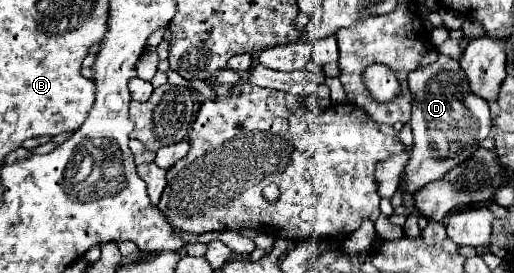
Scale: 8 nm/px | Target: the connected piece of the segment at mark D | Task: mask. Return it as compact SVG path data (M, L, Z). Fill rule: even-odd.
M439 55L439 59L427 67L419 67L409 73L409 91L413 95L411 129L415 143L409 153L407 191L415 193L423 185L441 179L457 163L465 161L491 133L491 113L485 99L469 91L469 81L457 59Z

